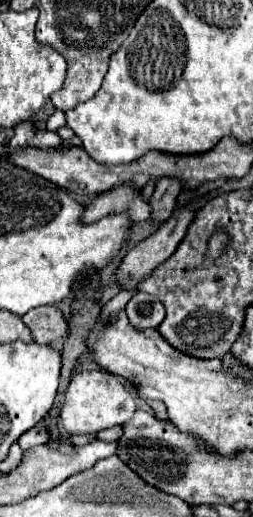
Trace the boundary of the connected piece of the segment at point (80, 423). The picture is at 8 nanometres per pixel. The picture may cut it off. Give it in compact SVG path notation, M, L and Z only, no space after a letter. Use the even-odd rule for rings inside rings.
M92 369L80 371L72 377L66 389L66 403L62 407L62 427L72 435L78 433L98 433L102 429L126 423L136 411L134 395L110 373Z

